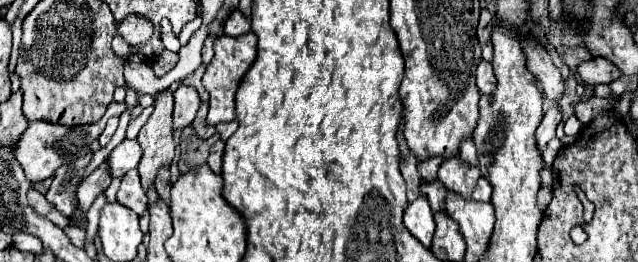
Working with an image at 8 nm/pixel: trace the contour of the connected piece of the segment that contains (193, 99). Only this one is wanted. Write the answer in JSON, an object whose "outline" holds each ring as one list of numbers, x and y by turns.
{"outline":[[179,85,175,91,175,111,173,111,173,127,175,129,185,129,187,125,193,123,197,109,201,105,201,99,195,91,195,87]]}

